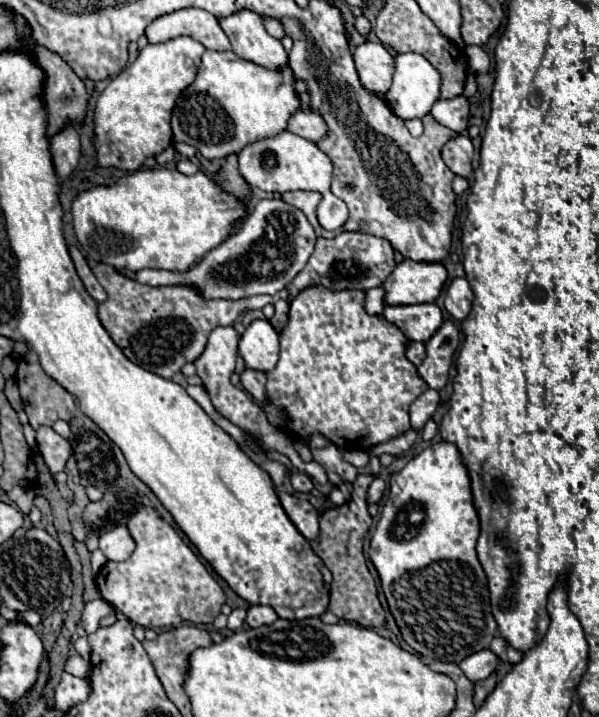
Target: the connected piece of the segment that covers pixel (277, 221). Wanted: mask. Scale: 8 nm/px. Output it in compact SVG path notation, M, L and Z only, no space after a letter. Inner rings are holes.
M262 199L248 215L238 233L212 249L196 267L186 273L164 269L140 269L136 281L152 287L196 285L206 299L242 299L250 295L274 295L284 289L308 263L316 243L316 233L306 215L282 199Z

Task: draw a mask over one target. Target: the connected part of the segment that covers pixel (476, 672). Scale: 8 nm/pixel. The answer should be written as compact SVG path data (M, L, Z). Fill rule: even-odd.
M484 649L484 651L468 655L460 663L460 669L464 671L464 675L470 681L482 681L482 679L486 679L486 677L492 675L492 671L496 669L496 665L498 665L498 657L490 649Z

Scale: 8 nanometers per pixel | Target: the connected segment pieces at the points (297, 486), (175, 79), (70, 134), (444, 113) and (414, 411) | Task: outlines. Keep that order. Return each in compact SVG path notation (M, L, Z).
M294 473L292 477L292 487L294 487L294 491L302 491L302 493L308 493L308 491L312 491L312 479L306 475L306 473Z
M176 37L156 45L148 43L138 59L108 83L94 109L94 151L98 167L136 171L146 157L156 157L172 145L172 107L178 95L194 81L204 51L192 37Z
M64 127L60 135L52 137L52 159L60 179L66 179L74 167L78 165L80 157L80 135L76 127Z
M462 95L456 99L438 99L432 107L432 117L450 127L456 133L462 133L468 129L468 115L470 115L470 103Z
M428 389L428 391L424 391L424 393L412 403L412 407L410 407L410 421L412 421L412 429L414 429L414 431L420 431L420 429L426 425L426 421L428 421L428 419L432 417L432 413L434 413L438 401L440 401L438 391Z

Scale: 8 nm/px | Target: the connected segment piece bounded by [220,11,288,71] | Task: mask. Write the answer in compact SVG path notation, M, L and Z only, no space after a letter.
M240 11L220 19L220 25L230 37L232 51L238 57L272 71L282 71L288 67L288 53L278 39L266 33L258 13Z

